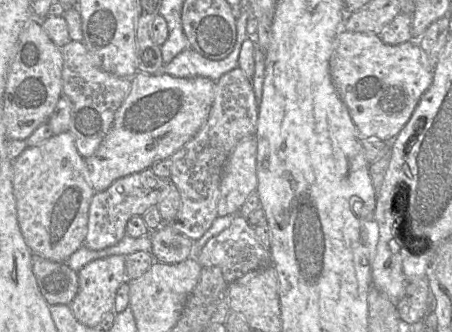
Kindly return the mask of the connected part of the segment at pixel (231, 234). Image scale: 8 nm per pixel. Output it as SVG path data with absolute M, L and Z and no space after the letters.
M236 214L228 228L210 238L196 260L201 267L218 267L230 284L245 274L271 265L271 253L257 239L255 229L240 214Z

